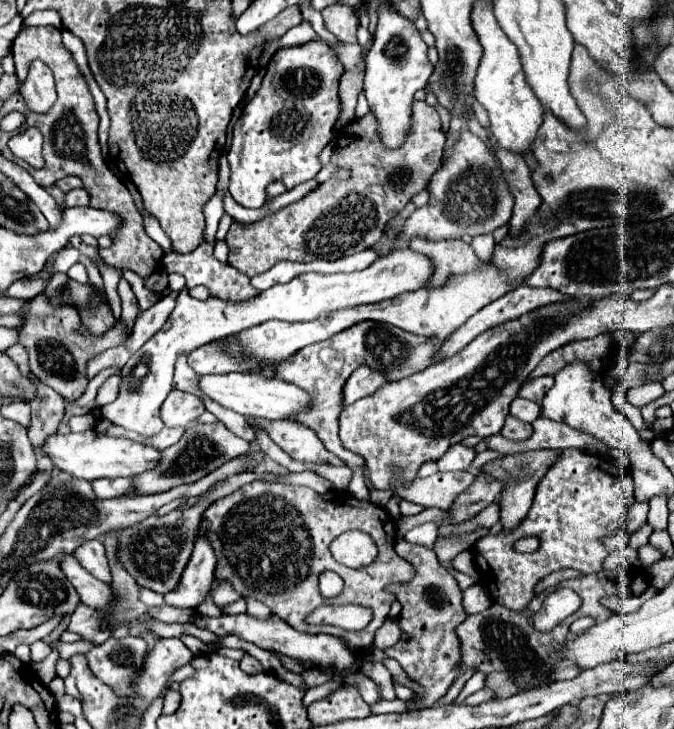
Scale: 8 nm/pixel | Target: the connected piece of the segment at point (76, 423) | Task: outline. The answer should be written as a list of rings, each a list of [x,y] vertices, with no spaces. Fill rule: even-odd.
[[[91,411],[87,415],[81,415],[81,417],[71,417],[69,419],[69,429],[73,433],[85,433],[85,431],[93,431],[95,425],[99,421],[99,411]]]

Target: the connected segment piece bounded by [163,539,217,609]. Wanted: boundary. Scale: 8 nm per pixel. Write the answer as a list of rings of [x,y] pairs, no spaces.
[[[199,539],[195,543],[195,549],[191,553],[191,559],[175,585],[173,591],[165,593],[165,603],[173,607],[187,607],[193,609],[201,599],[205,599],[211,583],[213,583],[213,567],[217,559],[213,555],[213,549],[205,539]]]

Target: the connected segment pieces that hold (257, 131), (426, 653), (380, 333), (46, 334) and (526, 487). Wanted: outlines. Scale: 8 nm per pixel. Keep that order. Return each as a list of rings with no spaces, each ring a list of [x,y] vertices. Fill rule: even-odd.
[[[319,39],[303,45],[295,45],[295,47],[283,47],[271,57],[259,91],[243,107],[243,115],[234,126],[231,147],[227,153],[229,167],[231,167],[229,193],[239,205],[245,207],[245,191],[251,191],[251,183],[255,175],[257,175],[255,179],[257,183],[279,179],[285,183],[287,189],[293,189],[295,185],[305,183],[319,173],[321,163],[317,161],[317,155],[331,141],[333,125],[339,115],[337,81],[341,73],[343,73],[341,63],[335,61],[333,51]]]
[[[401,537],[395,543],[395,553],[401,559],[409,561],[415,569],[413,579],[409,579],[405,583],[393,583],[387,587],[387,591],[393,593],[395,599],[403,607],[401,615],[399,615],[402,636],[399,642],[385,650],[372,646],[363,653],[363,658],[372,661],[373,653],[373,657],[380,658],[381,661],[385,658],[394,658],[401,663],[401,667],[407,671],[407,675],[425,687],[425,697],[415,697],[419,701],[419,709],[421,709],[421,707],[431,707],[435,703],[435,699],[441,699],[447,693],[447,689],[451,687],[451,683],[455,681],[455,677],[459,675],[459,667],[457,667],[459,643],[457,643],[455,627],[465,621],[467,613],[461,607],[461,589],[459,589],[457,581],[439,565],[433,551],[429,551],[421,545],[409,543],[407,539]]]
[[[361,321],[337,335],[333,335],[327,341],[321,343],[313,343],[301,351],[297,351],[295,355],[291,355],[289,359],[281,361],[275,365],[275,375],[287,383],[293,383],[297,387],[301,387],[303,391],[309,393],[311,401],[309,401],[309,409],[301,411],[297,415],[293,415],[293,421],[311,427],[313,431],[317,431],[317,435],[325,441],[325,447],[335,453],[337,457],[341,457],[345,463],[349,463],[351,471],[353,471],[353,479],[349,483],[349,493],[359,499],[369,503],[369,491],[365,487],[363,481],[363,473],[361,473],[361,465],[363,459],[359,455],[355,455],[353,451],[347,451],[341,441],[339,441],[339,423],[337,417],[341,413],[341,387],[345,383],[345,379],[359,367],[359,365],[369,365],[375,367],[377,371],[385,371],[389,375],[389,381],[397,381],[403,377],[409,377],[421,369],[425,369],[429,365],[429,355],[433,355],[433,351],[437,351],[441,343],[429,343],[429,339],[421,339],[415,335],[409,335],[407,331],[401,331],[389,323],[379,323],[379,321]]]
[[[37,295],[29,299],[29,305],[25,307],[25,323],[17,327],[19,331],[19,343],[25,347],[31,363],[31,373],[37,375],[43,383],[53,387],[61,397],[73,401],[79,395],[83,395],[87,387],[87,379],[83,375],[87,359],[93,355],[109,349],[119,347],[129,341],[127,327],[123,319],[117,319],[111,329],[107,329],[103,335],[89,335],[81,331],[81,319],[77,311],[69,311],[69,307],[61,307],[61,311],[53,311],[49,303],[45,303],[45,295]]]
[[[527,451],[527,453],[515,453],[515,455],[503,455],[499,459],[493,459],[489,463],[485,463],[481,469],[487,471],[489,475],[493,475],[495,479],[499,479],[505,485],[505,491],[499,497],[499,513],[501,513],[501,523],[503,523],[503,531],[513,531],[529,513],[531,507],[531,499],[535,495],[535,487],[541,479],[541,475],[545,475],[545,471],[551,467],[553,459],[557,457],[557,451]]]

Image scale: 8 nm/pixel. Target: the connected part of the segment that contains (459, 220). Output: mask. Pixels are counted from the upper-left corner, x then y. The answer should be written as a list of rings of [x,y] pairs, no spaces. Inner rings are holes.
[[[459,131],[447,161],[443,161],[437,173],[431,177],[427,191],[431,195],[427,205],[411,213],[399,231],[397,241],[409,241],[415,237],[427,241],[449,241],[461,239],[465,233],[475,237],[477,233],[493,233],[511,221],[513,193],[505,171],[489,147],[471,131]]]

